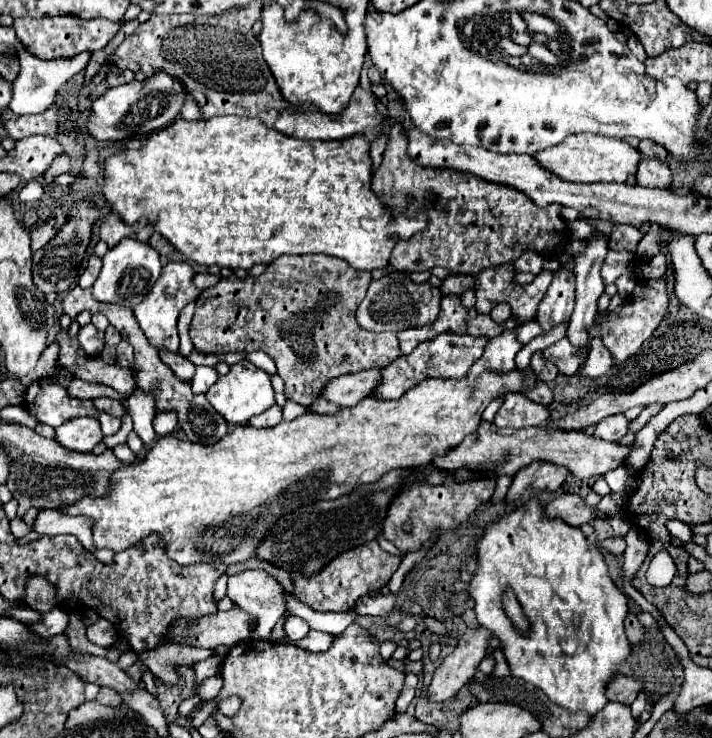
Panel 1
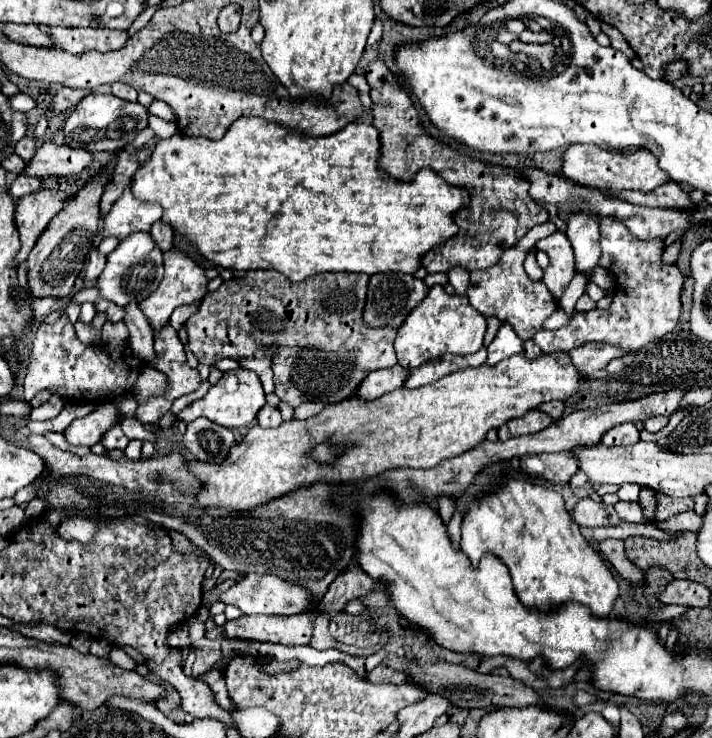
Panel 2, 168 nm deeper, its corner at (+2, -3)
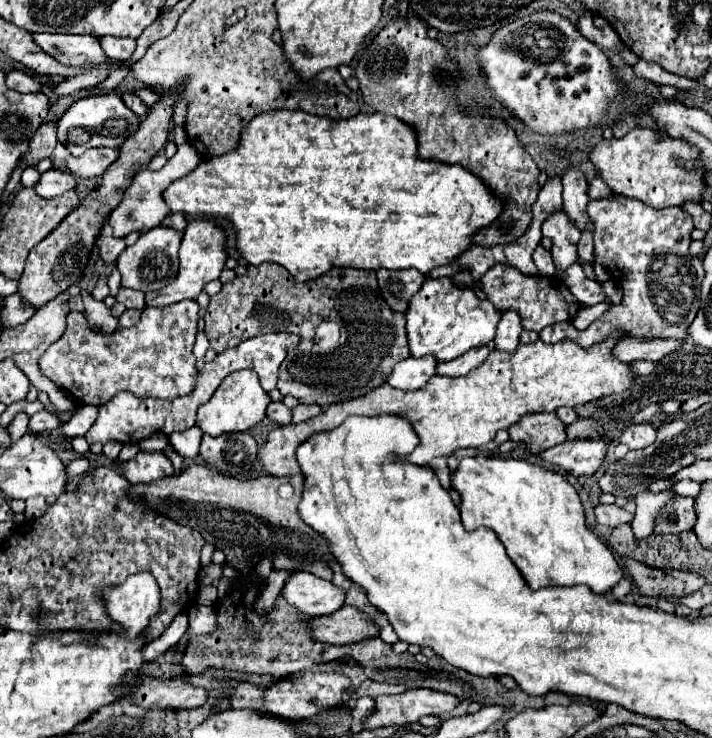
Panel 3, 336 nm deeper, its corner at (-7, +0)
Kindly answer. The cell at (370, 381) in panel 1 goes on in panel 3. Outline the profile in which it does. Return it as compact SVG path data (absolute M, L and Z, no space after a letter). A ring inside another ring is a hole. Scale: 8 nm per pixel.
M426 354L422 358L408 358L392 370L388 384L400 390L418 390L436 374L436 358Z

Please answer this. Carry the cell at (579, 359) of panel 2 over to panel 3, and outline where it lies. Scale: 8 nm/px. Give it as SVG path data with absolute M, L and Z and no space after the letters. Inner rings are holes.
M626 336L622 338L616 348L614 348L614 356L622 362L634 362L634 360L652 360L652 362L660 362L664 356L680 350L684 344L684 340L664 340L664 338L638 338L638 336Z

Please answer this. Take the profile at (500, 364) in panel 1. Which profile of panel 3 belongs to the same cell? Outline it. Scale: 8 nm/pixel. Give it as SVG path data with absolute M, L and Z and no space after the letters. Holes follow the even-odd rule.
M516 310L502 312L502 318L500 318L498 330L496 330L496 338L494 338L496 348L504 350L504 352L514 352L518 346L520 332L522 332L522 324L520 324L518 312Z

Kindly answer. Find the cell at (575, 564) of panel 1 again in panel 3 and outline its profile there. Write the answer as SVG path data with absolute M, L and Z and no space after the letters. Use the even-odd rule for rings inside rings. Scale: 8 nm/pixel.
M462 458L450 476L450 488L460 494L464 528L492 528L532 590L586 584L592 592L604 594L622 580L620 562L586 528L578 492L560 472L512 458Z

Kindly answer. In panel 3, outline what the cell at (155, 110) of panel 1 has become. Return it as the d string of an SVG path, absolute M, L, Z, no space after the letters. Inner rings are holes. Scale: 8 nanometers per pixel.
M114 92L110 94L98 94L98 96L88 96L78 102L74 102L58 120L58 142L64 144L72 156L84 154L88 148L98 148L98 146L108 146L108 148L118 148L124 144L132 132L136 132L140 124L140 118L122 102L122 98Z

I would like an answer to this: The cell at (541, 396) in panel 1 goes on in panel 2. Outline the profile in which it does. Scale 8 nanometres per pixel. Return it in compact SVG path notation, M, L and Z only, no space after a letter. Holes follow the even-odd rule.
M547 401L547 403L539 405L539 411L545 411L553 419L559 419L563 413L563 401Z

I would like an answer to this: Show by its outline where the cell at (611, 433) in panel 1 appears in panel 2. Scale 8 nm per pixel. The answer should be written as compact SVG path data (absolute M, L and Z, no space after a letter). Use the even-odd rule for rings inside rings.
M621 423L619 427L613 427L607 431L607 435L601 437L603 445L633 445L639 441L639 431L633 423Z

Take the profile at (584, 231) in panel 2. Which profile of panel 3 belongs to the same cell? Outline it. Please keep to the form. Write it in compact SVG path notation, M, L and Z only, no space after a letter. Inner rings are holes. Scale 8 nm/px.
M568 168L562 176L562 184L564 184L564 210L566 214L572 218L572 222L584 230L590 228L592 230L592 222L588 220L586 214L586 206L588 206L588 182L584 178L584 174L578 168Z

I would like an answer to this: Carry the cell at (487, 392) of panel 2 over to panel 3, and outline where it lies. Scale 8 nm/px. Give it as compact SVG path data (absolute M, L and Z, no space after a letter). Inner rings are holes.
M620 328L606 340L592 344L590 348L578 346L574 340L562 340L558 344L544 344L536 340L526 346L518 346L516 352L492 350L488 360L474 368L466 376L432 376L428 384L414 392L402 392L390 384L382 384L376 392L348 400L344 404L332 404L326 412L302 424L288 424L272 430L268 440L260 446L260 460L272 476L290 476L300 472L296 464L296 448L316 432L332 430L342 424L346 416L374 416L374 414L406 414L420 436L418 448L408 456L414 464L428 464L432 458L450 456L460 448L484 446L494 440L498 430L508 430L526 414L556 412L560 406L582 406L592 400L600 400L610 394L628 390L634 382L628 362L620 362L612 356L618 340L624 338Z

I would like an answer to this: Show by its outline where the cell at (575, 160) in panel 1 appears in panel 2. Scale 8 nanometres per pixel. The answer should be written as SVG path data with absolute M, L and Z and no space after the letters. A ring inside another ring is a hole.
M571 145L563 153L563 165L561 173L565 179L575 181L585 187L599 187L607 191L623 191L623 189L641 189L641 191L651 191L659 187L659 183L669 181L669 175L659 169L655 155L647 149L631 151L631 153L613 153L605 151L599 147L591 145Z

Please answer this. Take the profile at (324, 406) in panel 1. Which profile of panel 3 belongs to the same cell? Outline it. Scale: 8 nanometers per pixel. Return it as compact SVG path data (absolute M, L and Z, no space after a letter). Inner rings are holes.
M298 404L294 410L292 410L292 422L294 424L300 424L300 422L306 422L314 416L320 414L320 406L306 406L306 404Z

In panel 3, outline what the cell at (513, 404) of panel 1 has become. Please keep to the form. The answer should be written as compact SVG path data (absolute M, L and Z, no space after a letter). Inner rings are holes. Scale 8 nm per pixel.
M548 412L548 414L524 416L520 424L508 428L508 434L512 442L522 442L534 454L538 454L550 446L562 444L566 440L566 426L554 412Z

